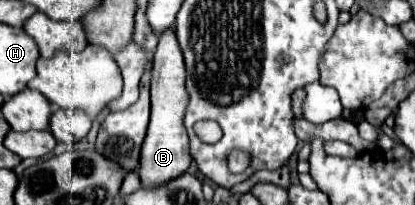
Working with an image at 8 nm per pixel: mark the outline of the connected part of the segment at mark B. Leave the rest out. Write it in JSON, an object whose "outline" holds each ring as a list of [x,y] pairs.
{"outline":[[[174,28],[164,32],[158,38],[158,46],[152,60],[152,116],[148,124],[148,134],[142,144],[140,154],[140,180],[144,188],[152,188],[156,184],[164,184],[170,178],[180,176],[190,166],[190,148],[188,148],[188,134],[184,128],[184,112],[188,104],[186,84],[186,68],[182,60],[182,50],[178,48],[178,40],[174,36]]]}

